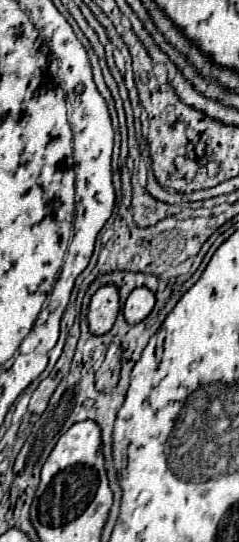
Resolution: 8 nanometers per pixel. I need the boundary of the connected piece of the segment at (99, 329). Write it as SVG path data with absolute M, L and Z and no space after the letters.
M102 285L90 299L88 323L94 335L104 335L112 329L120 309L120 297L116 285Z

